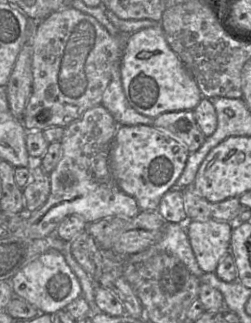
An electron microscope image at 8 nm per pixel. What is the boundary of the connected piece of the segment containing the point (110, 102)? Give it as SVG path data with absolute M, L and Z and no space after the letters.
M119 67L114 68L112 79L103 93L101 105L110 112L119 126L140 124L153 126L154 118L138 113L129 105L120 81Z

